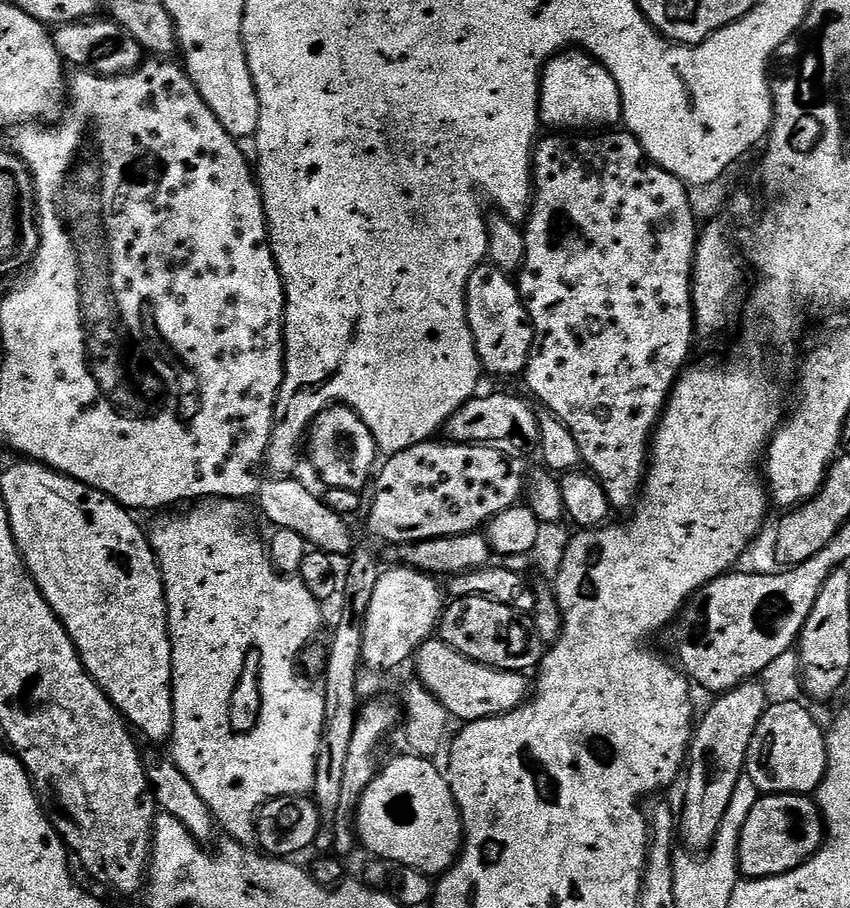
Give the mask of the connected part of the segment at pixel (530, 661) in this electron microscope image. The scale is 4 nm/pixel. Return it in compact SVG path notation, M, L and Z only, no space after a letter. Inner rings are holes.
M490 596L453 599L441 615L438 636L474 662L511 672L527 673L528 668L535 669L546 651L544 639L538 634L535 619L529 613Z

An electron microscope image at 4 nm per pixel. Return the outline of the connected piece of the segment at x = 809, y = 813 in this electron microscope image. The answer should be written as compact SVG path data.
M764 794L746 818L740 835L738 868L748 878L771 878L806 863L821 844L826 829L819 807L811 795Z

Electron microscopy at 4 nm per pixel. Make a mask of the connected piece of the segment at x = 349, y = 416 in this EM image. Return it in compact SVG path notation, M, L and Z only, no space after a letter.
M333 404L332 407L322 410L322 414L318 414L310 425L310 431L306 436L307 444L308 452L312 455L312 464L320 471L320 476L328 488L363 493L368 479L369 484L373 479L372 467L378 458L375 439L366 422L362 422L359 414L348 405Z

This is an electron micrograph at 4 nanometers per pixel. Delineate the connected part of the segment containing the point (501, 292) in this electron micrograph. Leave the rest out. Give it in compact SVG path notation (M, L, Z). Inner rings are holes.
M491 263L479 264L470 274L465 306L481 369L492 376L516 376L519 372L521 375L536 345L536 327L520 296L517 281Z

